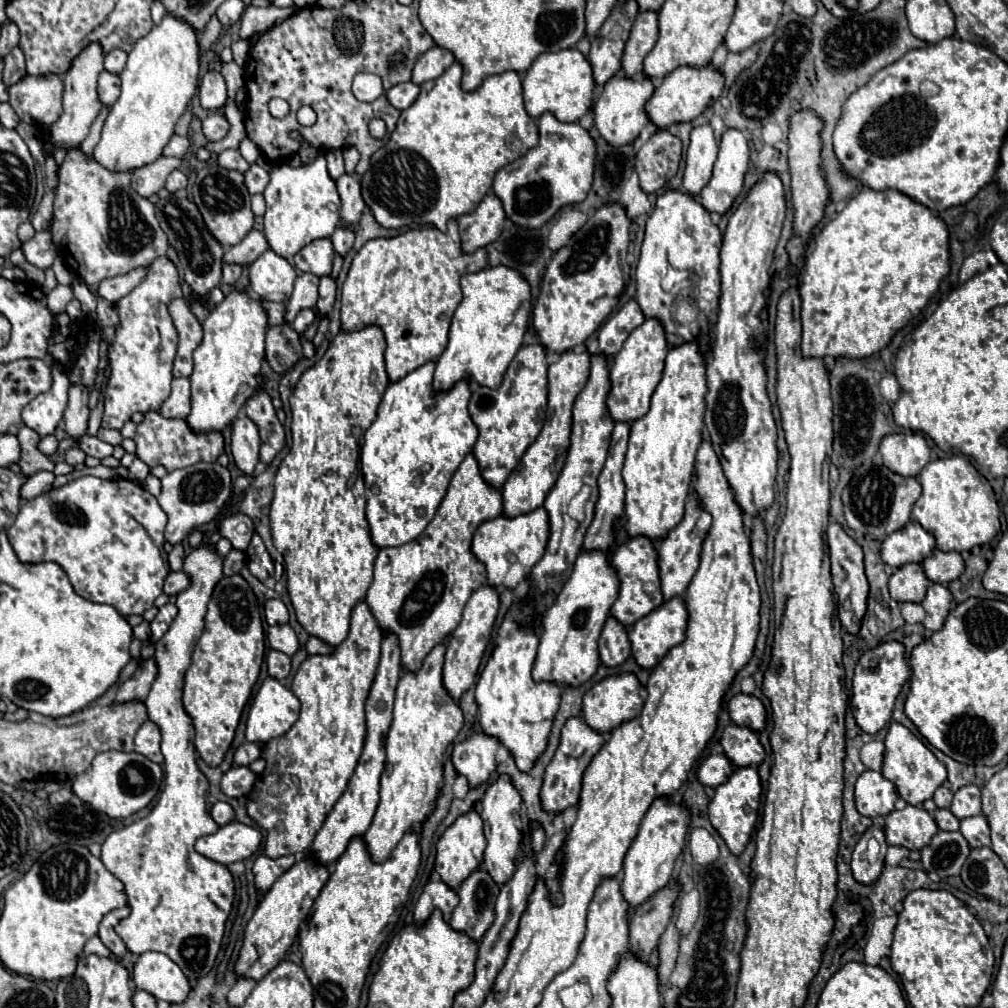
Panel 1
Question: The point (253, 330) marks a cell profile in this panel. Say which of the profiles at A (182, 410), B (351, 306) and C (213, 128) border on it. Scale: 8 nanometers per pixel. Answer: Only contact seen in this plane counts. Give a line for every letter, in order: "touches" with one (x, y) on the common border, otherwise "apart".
A: touches (190, 397)
B: apart
C: apart

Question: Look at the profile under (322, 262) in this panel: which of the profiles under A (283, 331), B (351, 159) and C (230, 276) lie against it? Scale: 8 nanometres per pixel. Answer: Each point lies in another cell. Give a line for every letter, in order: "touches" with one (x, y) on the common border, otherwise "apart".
A: apart
B: apart
C: apart

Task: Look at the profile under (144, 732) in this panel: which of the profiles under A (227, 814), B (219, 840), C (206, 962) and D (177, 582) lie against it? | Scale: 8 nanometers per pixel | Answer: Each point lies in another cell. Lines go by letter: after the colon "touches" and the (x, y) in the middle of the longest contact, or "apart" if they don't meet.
A: apart
B: apart
C: touches (161, 739)
D: apart

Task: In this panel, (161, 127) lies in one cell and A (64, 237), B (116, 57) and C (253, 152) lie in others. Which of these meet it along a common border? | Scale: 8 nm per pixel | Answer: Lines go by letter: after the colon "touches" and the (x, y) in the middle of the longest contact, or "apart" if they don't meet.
A: touches (109, 168)
B: touches (125, 64)
C: apart

